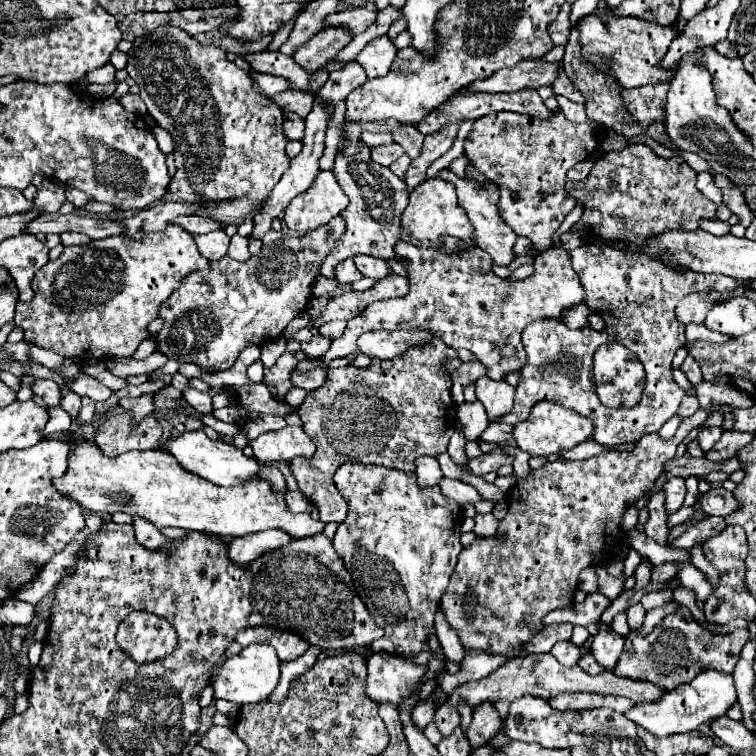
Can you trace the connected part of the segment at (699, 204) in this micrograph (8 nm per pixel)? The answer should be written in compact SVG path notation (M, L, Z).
M632 143L622 151L610 151L602 155L590 175L582 181L566 181L566 191L584 205L584 215L580 223L572 227L572 231L580 231L582 227L590 227L598 245L616 245L618 249L634 249L638 237L656 235L658 231L666 231L666 227L678 227L686 231L696 231L700 217L716 219L716 203L706 199L696 189L696 171L688 167L682 157L664 159L656 155L646 143Z

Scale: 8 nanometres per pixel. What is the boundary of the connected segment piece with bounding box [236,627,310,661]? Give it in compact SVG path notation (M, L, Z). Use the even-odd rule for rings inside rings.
M250 627L250 629L242 629L236 635L236 641L246 647L254 641L258 643L268 643L276 649L278 659L280 661L292 661L300 655L304 655L304 651L310 647L310 643L306 643L306 639L294 635L292 631L282 631L282 629L274 629L274 627Z

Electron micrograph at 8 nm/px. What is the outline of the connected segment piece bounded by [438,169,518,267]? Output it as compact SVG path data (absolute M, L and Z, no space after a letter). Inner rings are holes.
M440 171L438 177L442 177L444 181L450 181L454 183L456 187L456 193L458 193L458 201L460 205L466 209L466 215L468 219L472 221L474 225L474 235L478 239L478 247L482 251L486 251L496 265L502 265L502 267L508 267L514 259L516 259L516 253L514 253L514 243L518 239L518 235L512 231L510 225L504 223L504 219L500 217L500 209L498 209L498 199L500 199L500 191L498 187L486 187L486 191L482 191L476 183L470 183L468 179L454 179L454 175L450 175L450 171Z

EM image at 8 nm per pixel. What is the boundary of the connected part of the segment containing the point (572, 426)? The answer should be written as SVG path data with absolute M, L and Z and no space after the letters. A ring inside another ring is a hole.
M540 401L532 407L530 415L526 421L514 425L514 441L516 445L530 453L530 455L542 455L542 457L548 457L552 453L558 453L562 449L572 449L576 447L578 443L582 441L588 441L594 433L594 425L590 423L590 419L578 415L576 411L572 409L566 409L558 403L552 403L552 401Z

